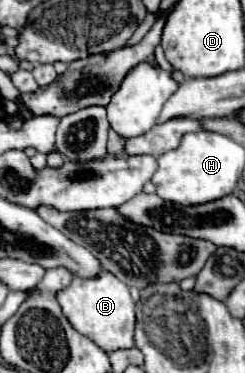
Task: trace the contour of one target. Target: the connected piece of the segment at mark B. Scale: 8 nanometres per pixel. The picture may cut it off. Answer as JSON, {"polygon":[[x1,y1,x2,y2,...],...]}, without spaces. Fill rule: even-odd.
{"polygon":[[101,273,97,279,79,279,75,277,69,287,59,291,59,305,69,319,69,323,93,343,97,343,105,353,119,349,135,347,133,329,135,329,135,301,131,299,129,287,119,281,113,273]]}

